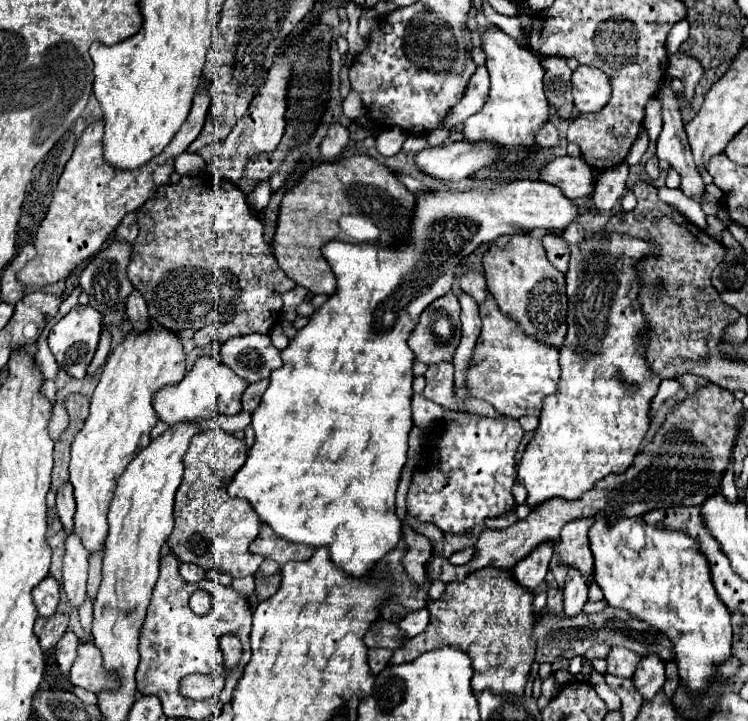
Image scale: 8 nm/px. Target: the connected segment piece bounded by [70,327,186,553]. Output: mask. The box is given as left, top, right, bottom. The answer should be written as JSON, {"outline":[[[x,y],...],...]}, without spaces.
{"outline":[[[150,327],[142,333],[128,331],[102,367],[100,381],[90,401],[90,415],[72,443],[70,483],[74,485],[76,515],[74,531],[82,537],[90,553],[104,547],[108,535],[108,507],[116,489],[116,479],[128,463],[150,443],[154,419],[152,397],[164,385],[176,385],[186,375],[186,353],[178,331]]]}

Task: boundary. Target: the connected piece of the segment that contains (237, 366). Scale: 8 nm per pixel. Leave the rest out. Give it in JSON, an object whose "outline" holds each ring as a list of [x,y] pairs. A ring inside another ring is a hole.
{"outline":[[[260,333],[228,339],[222,343],[216,361],[236,371],[236,375],[248,383],[266,379],[282,365],[280,351],[272,345],[268,335]]]}

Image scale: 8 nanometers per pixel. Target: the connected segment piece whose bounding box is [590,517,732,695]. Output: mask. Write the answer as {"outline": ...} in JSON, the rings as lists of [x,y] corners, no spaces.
{"outline":[[[618,517],[593,524],[590,528],[590,549],[594,555],[594,581],[602,589],[606,603],[612,607],[622,607],[638,619],[664,631],[676,647],[676,665],[680,669],[682,683],[690,687],[694,695],[704,693],[716,675],[714,665],[718,665],[718,661],[726,661],[732,653],[732,627],[730,611],[720,601],[712,585],[710,563],[700,553],[700,543],[684,531],[648,525],[642,517]]]}

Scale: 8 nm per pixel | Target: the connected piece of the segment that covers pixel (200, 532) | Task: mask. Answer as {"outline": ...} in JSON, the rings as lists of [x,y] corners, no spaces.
{"outline":[[[220,429],[202,431],[192,437],[192,445],[184,455],[184,475],[176,491],[174,517],[176,525],[168,537],[168,547],[178,555],[180,561],[194,563],[202,569],[220,569],[232,577],[254,575],[264,561],[248,551],[260,529],[256,511],[244,499],[228,495],[228,483],[236,471],[244,465],[248,447],[244,441]]]}

